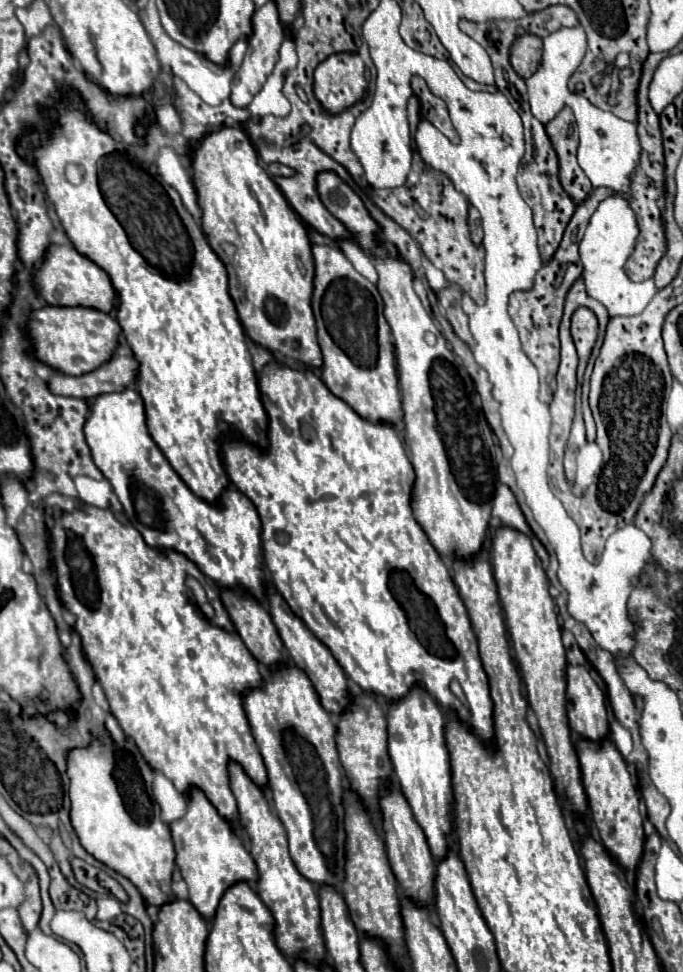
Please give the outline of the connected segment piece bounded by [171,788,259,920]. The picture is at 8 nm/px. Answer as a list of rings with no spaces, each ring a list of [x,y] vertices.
[[[191,790],[191,796],[187,798],[187,814],[171,824],[171,834],[177,854],[175,862],[189,886],[189,902],[205,920],[211,920],[215,916],[215,906],[219,906],[223,890],[235,886],[235,882],[257,882],[257,866],[245,842],[233,832],[231,824],[217,814],[215,806],[201,790]]]

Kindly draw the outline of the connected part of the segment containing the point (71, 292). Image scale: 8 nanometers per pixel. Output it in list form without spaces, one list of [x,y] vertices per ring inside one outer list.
[[[71,244],[67,246],[51,246],[47,250],[47,256],[39,270],[33,276],[33,286],[39,296],[43,296],[49,304],[53,306],[85,306],[85,308],[95,308],[107,314],[115,314],[117,310],[117,290],[111,284],[109,274],[95,266],[87,256],[79,254]]]

